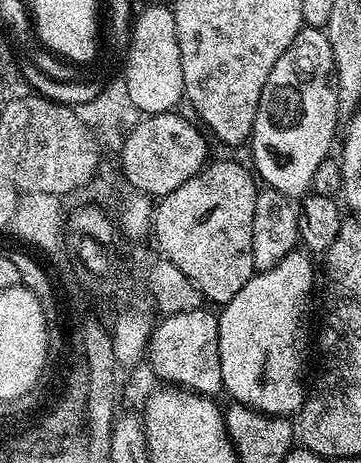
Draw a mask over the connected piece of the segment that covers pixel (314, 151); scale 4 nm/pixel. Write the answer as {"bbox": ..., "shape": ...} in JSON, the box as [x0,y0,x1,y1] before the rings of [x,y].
{"bbox":[251,27,342,199],"shape":[[[302,27],[295,35],[291,47],[287,47],[287,51],[283,51],[283,55],[279,55],[279,60],[275,63],[275,67],[271,69],[271,75],[267,77],[265,86],[273,87],[275,83],[283,83],[283,81],[287,83],[287,79],[289,81],[295,79],[295,77],[287,77],[291,73],[287,73],[285,65],[299,63],[303,59],[307,59],[307,75],[311,75],[315,79],[313,85],[307,89],[307,95],[309,95],[307,101],[309,101],[309,105],[313,103],[313,107],[323,105],[323,113],[307,113],[307,121],[305,121],[307,127],[303,129],[303,121],[301,121],[301,127],[293,129],[291,137],[283,137],[283,129],[269,127],[267,121],[265,123],[255,121],[251,138],[254,165],[252,165],[252,168],[255,170],[256,176],[268,188],[277,189],[283,196],[290,199],[301,199],[312,190],[315,171],[318,170],[319,163],[323,163],[323,159],[330,156],[332,149],[329,148],[333,145],[333,136],[336,133],[338,136],[339,133],[339,127],[337,131],[337,117],[342,116],[337,99],[331,99],[331,95],[325,87],[325,73],[329,69],[329,61],[335,61],[335,55],[331,51],[329,35],[324,28]]]}

